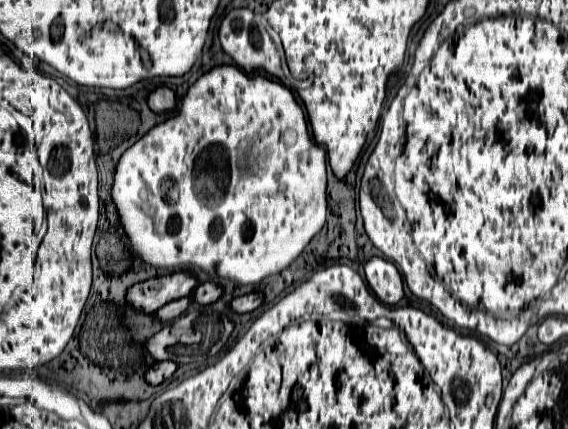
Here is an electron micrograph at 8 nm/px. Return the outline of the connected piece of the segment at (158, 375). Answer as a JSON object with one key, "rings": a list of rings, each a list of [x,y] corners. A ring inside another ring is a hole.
{"rings":[[[167,360],[167,362],[157,362],[155,366],[151,366],[145,376],[147,376],[147,382],[149,382],[149,384],[157,386],[157,384],[161,384],[163,380],[171,378],[171,376],[175,374],[175,370],[177,370],[177,364],[173,364],[171,360]]]}

